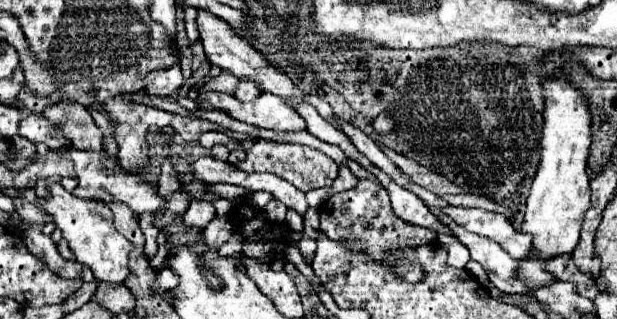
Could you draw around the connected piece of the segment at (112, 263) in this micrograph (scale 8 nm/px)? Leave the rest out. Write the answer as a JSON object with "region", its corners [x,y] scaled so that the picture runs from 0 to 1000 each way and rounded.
{"region":[[[97,574],[78,580],[78,605],[81,624],[58,624],[58,643],[65,643],[71,668],[88,680],[88,705],[100,724],[100,743],[123,793],[123,818],[146,837],[159,881],[201,887],[201,875],[211,862],[207,799],[214,787],[214,768],[188,724],[182,661],[162,630],[143,630],[110,605]]]}

